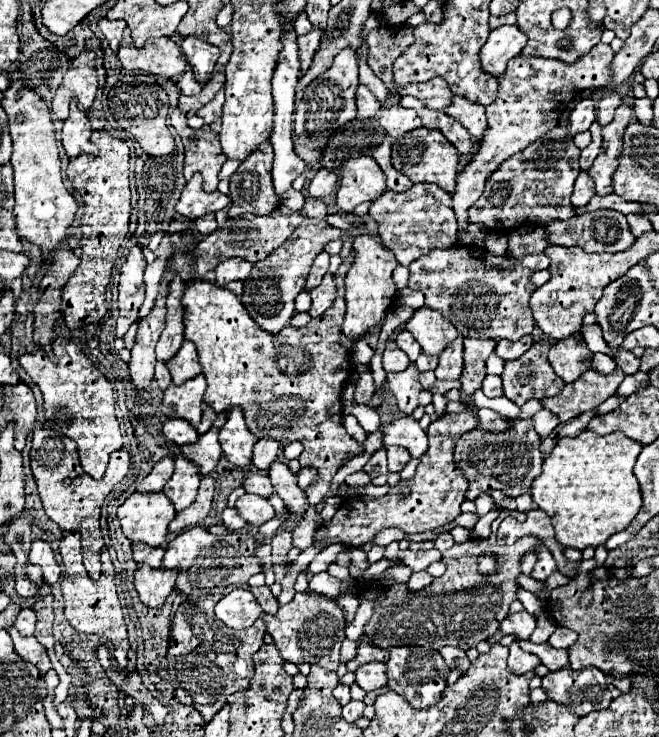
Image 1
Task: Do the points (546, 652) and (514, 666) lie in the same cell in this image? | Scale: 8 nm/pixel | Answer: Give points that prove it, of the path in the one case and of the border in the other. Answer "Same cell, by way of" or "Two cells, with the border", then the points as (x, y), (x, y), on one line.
Two cells, with the border (517, 641), (519, 643), (519, 646), (525, 652), (535, 654), (535, 656), (538, 656), (541, 659), (542, 663)

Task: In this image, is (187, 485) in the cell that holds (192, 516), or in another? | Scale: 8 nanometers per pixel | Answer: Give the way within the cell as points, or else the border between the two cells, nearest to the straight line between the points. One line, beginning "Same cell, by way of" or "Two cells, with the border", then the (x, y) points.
Two cells, with the border (178, 513), (185, 510), (185, 508), (188, 508), (196, 500), (202, 477)

